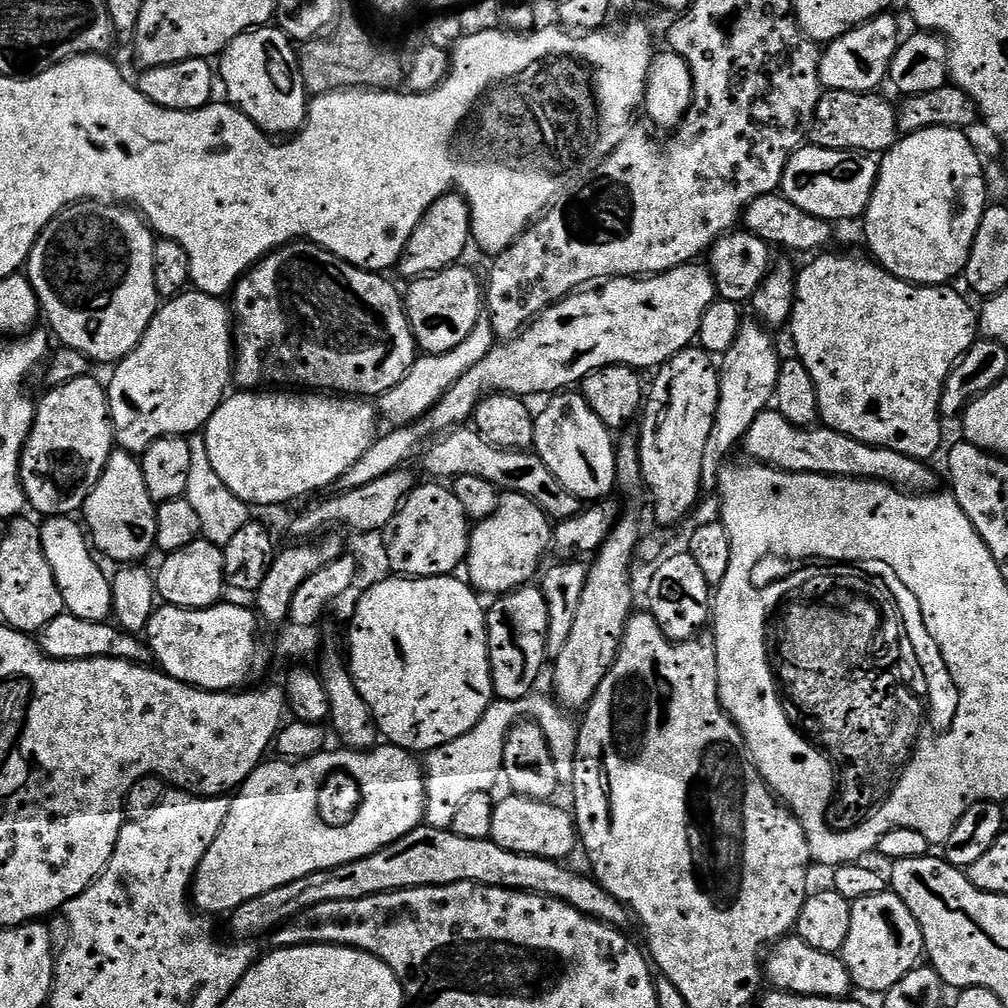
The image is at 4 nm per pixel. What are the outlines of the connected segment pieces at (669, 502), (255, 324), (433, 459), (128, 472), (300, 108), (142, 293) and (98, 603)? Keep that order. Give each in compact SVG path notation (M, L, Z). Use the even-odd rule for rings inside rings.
M689 346L671 360L661 364L652 380L652 388L647 389L646 403L642 408L640 424L640 465L646 492L652 495L652 504L656 507L656 516L666 523L684 520L692 512L692 507L702 497L702 454L706 442L710 439L710 430L714 426L714 414L718 410L720 393L720 373L717 365L712 365L713 357L699 346Z
M297 240L290 244L284 244L277 248L275 252L271 252L269 256L257 262L249 272L236 283L234 291L230 296L230 311L234 321L234 384L240 390L260 390L265 386L283 386L285 389L315 390L320 394L343 394L348 398L379 398L384 393L390 391L394 386L398 386L398 382L402 382L402 378L406 378L406 374L412 369L412 364L418 358L418 349L416 347L416 339L412 333L412 327L408 321L408 311L404 308L404 296L391 284L390 281L378 272L367 272L364 268L356 268L350 262L346 262L342 258L338 258L334 254L330 254L326 249L320 248L317 244L309 244L307 240Z
M468 426L443 433L435 442L429 443L423 453L423 460L425 470L432 475L429 477L455 478L478 474L478 478L486 478L486 482L490 482L498 490L517 492L530 498L553 522L574 518L582 510L580 497L566 490L566 486L562 486L562 482L558 482L558 478L550 474L550 466L546 466L546 462L542 462L535 451L515 452L509 448L499 448L486 442L484 436Z
M123 450L113 451L112 457L109 458L108 464L102 470L102 478L98 478L98 486L90 490L82 509L83 527L94 545L95 551L101 557L109 556L112 560L117 560L117 565L132 566L137 562L144 562L151 552L157 551L156 535L158 528L156 526L156 501L150 498L146 490L146 478L142 478L142 466L139 459L133 453Z
M276 26L254 28L234 38L219 57L218 76L224 79L227 99L263 132L284 138L300 131L308 117L310 93L300 73L300 57L293 41Z
M81 200L78 204L72 204L68 208L60 211L56 217L42 230L40 237L34 242L32 253L28 255L26 265L26 275L28 281L32 283L33 290L36 291L36 297L40 299L40 306L43 315L48 316L47 327L60 339L59 343L65 348L73 348L81 352L83 356L87 356L89 361L100 364L115 365L117 362L129 356L131 352L140 345L140 339L146 334L146 330L150 326L150 322L156 316L156 309L162 303L161 289L156 286L154 278L154 250L156 249L157 237L151 228L148 227L148 221L140 215L139 212L128 206L119 204L109 204L107 202L97 202L94 200Z
M67 516L47 517L39 525L42 548L61 590L65 611L76 618L107 623L113 615L111 579L98 566L85 529L74 521Z

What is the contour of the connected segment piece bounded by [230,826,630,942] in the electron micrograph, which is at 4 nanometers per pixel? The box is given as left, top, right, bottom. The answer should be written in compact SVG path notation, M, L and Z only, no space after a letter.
M421 826L366 858L306 874L306 878L298 878L298 882L286 882L286 886L278 886L278 890L266 890L266 894L258 894L258 898L242 902L242 906L231 913L232 932L237 936L237 941L256 942L259 936L267 937L287 920L302 914L302 910L310 910L310 906L318 906L322 902L350 902L350 898L370 898L383 892L426 886L437 888L458 882L509 888L515 892L536 892L539 896L549 896L574 906L574 910L602 924L627 929L630 921L628 907L618 902L618 898L610 895L591 875L583 876L566 865L558 860L547 860L546 857L512 853L496 845L491 838L462 838L447 828Z

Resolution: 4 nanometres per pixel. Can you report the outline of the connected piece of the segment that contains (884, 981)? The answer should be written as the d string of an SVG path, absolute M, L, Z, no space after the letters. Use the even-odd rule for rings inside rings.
M891 890L882 894L870 894L870 898L858 898L851 901L851 906L850 934L846 934L846 942L842 949L844 965L848 967L852 983L857 989L877 994L889 992L895 984L902 982L902 978L909 970L921 963L925 955L922 930L914 914L910 914L906 902L902 902L902 898L898 898Z

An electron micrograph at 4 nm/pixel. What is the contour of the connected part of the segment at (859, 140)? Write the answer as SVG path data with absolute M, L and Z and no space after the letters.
M827 89L821 93L810 138L815 147L880 154L892 148L899 139L897 111L894 104L886 102L876 92L862 93Z

